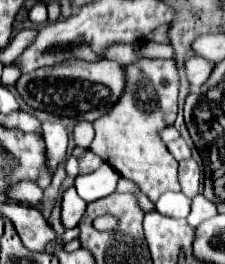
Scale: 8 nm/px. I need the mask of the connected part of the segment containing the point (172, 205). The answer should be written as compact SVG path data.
M171 191L163 193L155 203L161 215L173 217L173 219L185 219L189 215L189 205L191 205L191 199L187 199L183 193L171 193Z

